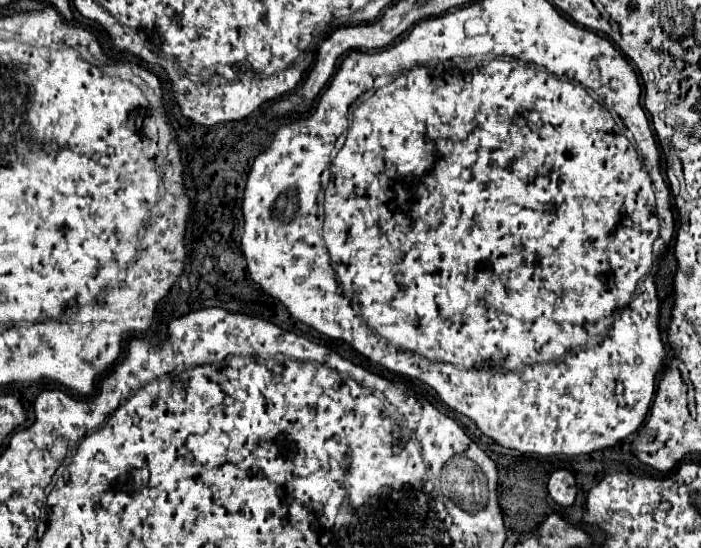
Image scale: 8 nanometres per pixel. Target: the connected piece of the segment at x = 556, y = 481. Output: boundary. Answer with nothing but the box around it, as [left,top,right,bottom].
[547,469,577,507]

